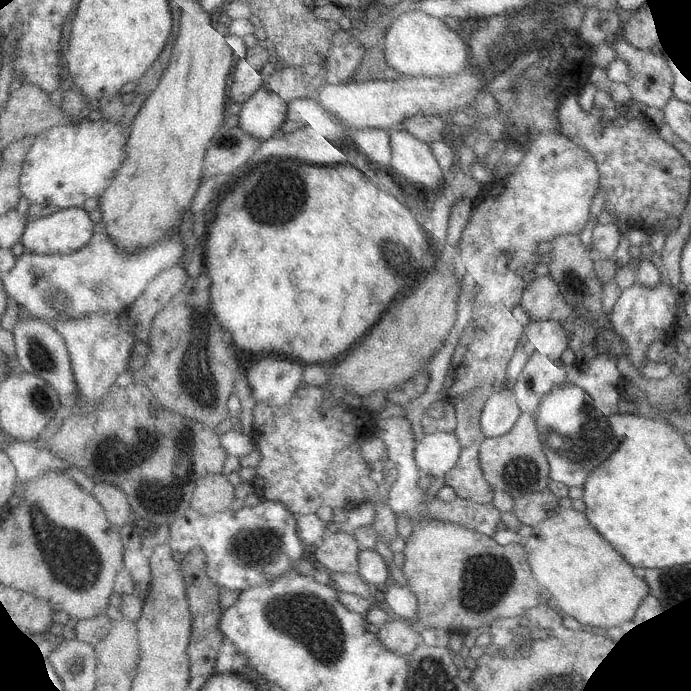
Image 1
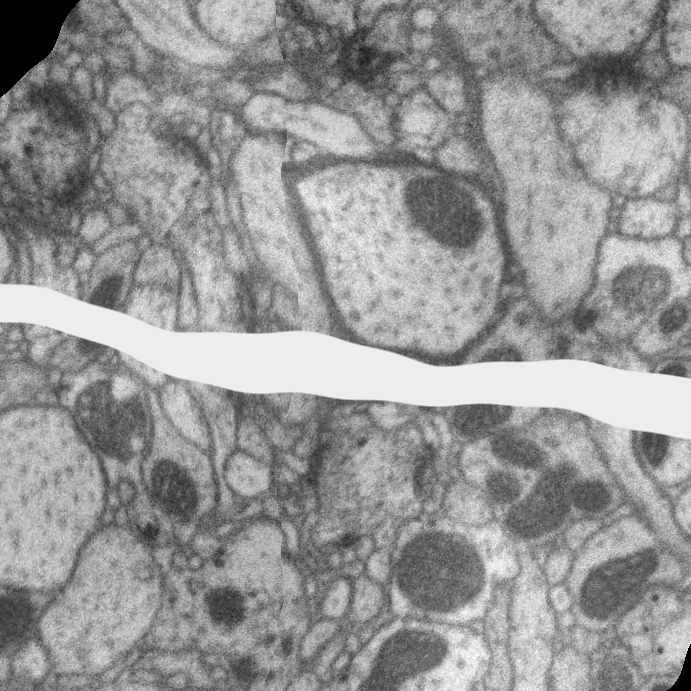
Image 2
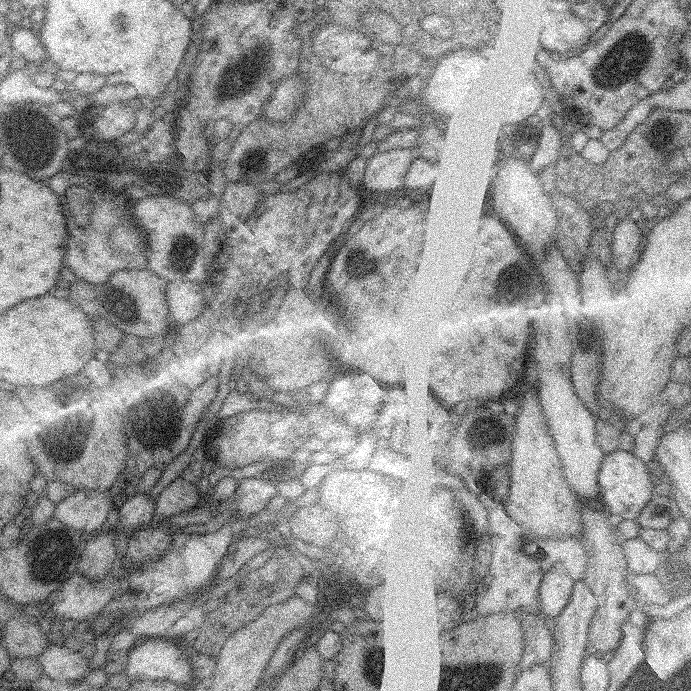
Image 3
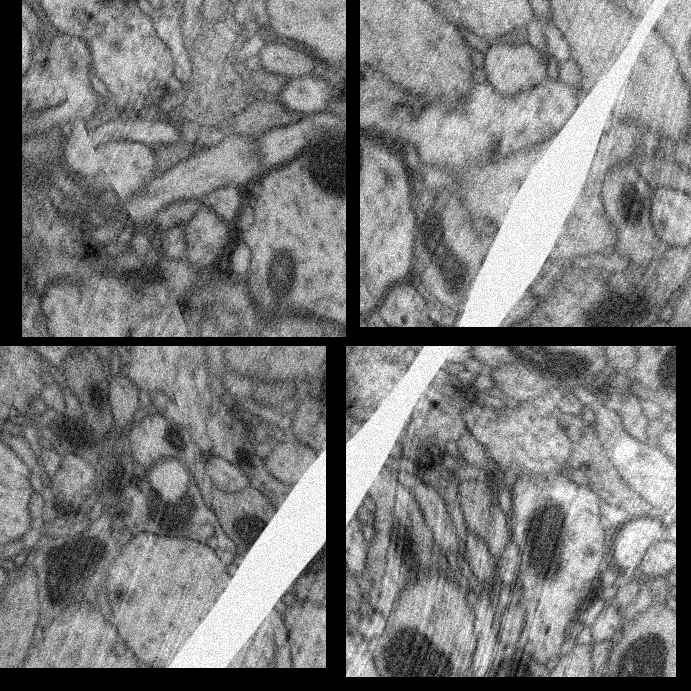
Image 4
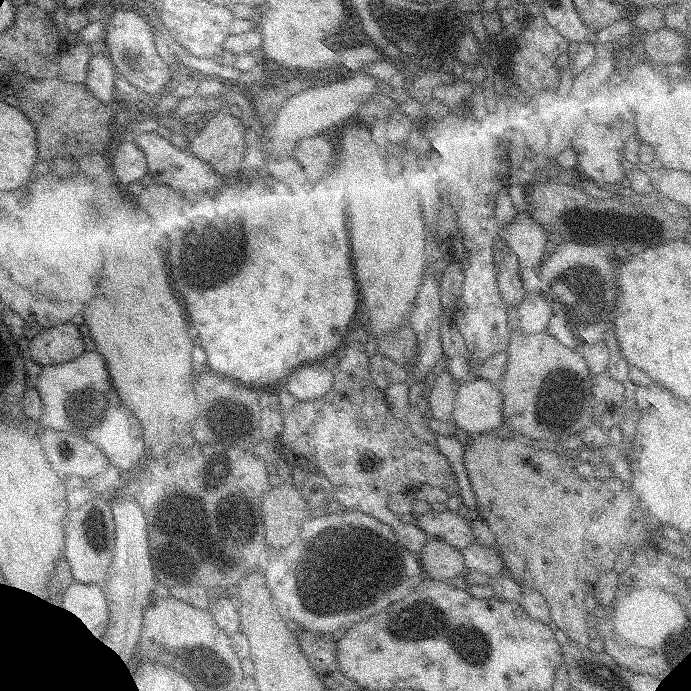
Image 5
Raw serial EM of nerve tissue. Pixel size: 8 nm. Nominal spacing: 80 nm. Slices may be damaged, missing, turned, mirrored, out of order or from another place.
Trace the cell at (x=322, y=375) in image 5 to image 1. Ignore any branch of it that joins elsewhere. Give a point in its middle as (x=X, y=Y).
(x=271, y=382)

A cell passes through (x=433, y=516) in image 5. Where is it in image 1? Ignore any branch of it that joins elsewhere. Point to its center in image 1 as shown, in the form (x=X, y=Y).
(x=375, y=571)

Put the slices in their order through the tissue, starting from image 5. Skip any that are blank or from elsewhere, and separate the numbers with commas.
5, 2, 1, 4, 3

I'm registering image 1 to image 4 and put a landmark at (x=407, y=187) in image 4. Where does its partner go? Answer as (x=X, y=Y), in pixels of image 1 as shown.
(x=213, y=266)

